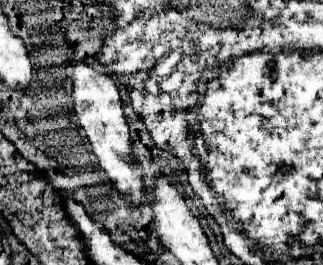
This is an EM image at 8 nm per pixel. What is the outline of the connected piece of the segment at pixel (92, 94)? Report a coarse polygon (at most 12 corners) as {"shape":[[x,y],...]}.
{"shape":[[73,64],[73,108],[99,166],[133,204],[143,170],[133,164],[115,82]]}

